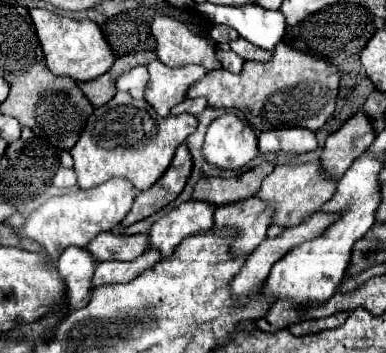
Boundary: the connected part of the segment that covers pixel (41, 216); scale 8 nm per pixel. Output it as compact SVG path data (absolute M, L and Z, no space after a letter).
M113 178L91 190L77 190L67 192L63 196L53 196L27 218L27 222L17 230L17 234L19 238L31 238L39 242L43 246L43 252L47 254L47 260L55 262L65 248L85 248L89 240L93 240L93 236L97 236L99 232L113 230L129 214L133 198L135 192L131 182L121 178Z

